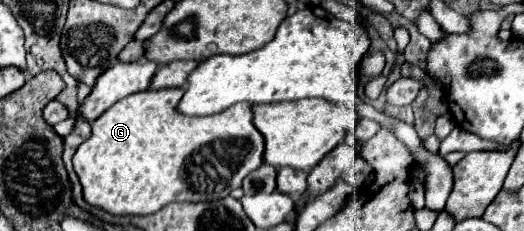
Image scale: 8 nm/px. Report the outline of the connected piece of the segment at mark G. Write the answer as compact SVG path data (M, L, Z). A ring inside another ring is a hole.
M182 89L140 91L114 103L92 123L92 135L76 149L72 161L82 183L84 201L110 215L150 215L168 203L204 203L228 197L242 185L242 179L262 165L264 139L252 125L248 103L236 103L224 113L186 117L176 113Z

